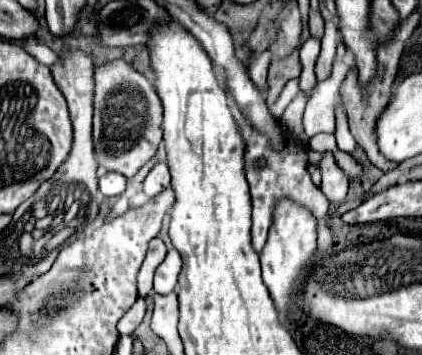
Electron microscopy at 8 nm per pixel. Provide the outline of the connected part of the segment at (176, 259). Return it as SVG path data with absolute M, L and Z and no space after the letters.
M170 249L168 255L166 255L166 259L156 269L156 275L154 275L154 291L158 295L172 293L174 287L176 287L176 283L178 283L180 269L182 269L182 257L178 255L176 249Z

